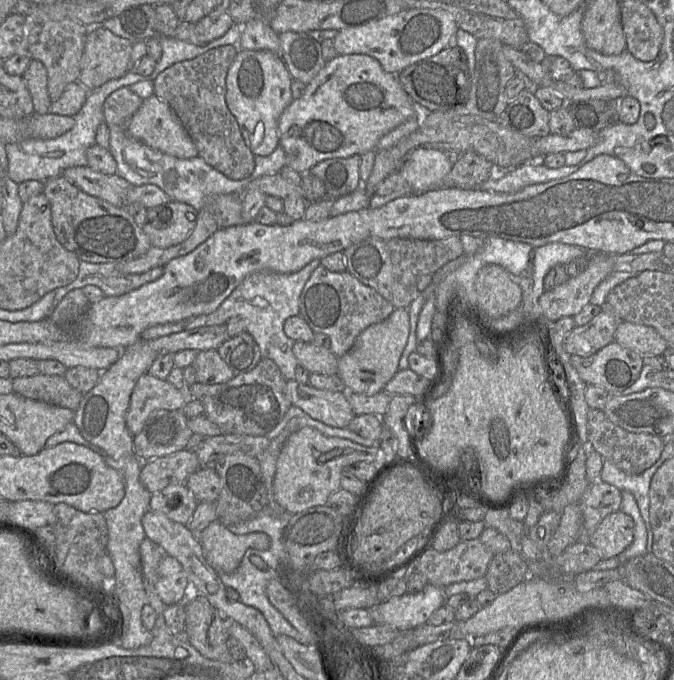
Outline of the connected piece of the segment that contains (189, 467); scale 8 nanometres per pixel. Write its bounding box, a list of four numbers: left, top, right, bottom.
[139,448,200,493]

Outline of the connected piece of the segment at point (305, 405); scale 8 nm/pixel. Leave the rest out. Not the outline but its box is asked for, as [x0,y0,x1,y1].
[287,380,355,428]

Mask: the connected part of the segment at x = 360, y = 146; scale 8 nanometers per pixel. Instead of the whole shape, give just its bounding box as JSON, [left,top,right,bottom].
[279,54,421,174]

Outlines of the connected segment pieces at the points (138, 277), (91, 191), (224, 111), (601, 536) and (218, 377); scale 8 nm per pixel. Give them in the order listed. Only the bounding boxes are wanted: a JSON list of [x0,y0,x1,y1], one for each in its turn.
[[54,261,163,307],[61,166,132,207],[153,45,255,177],[589,511,635,558],[191,349,235,384]]

